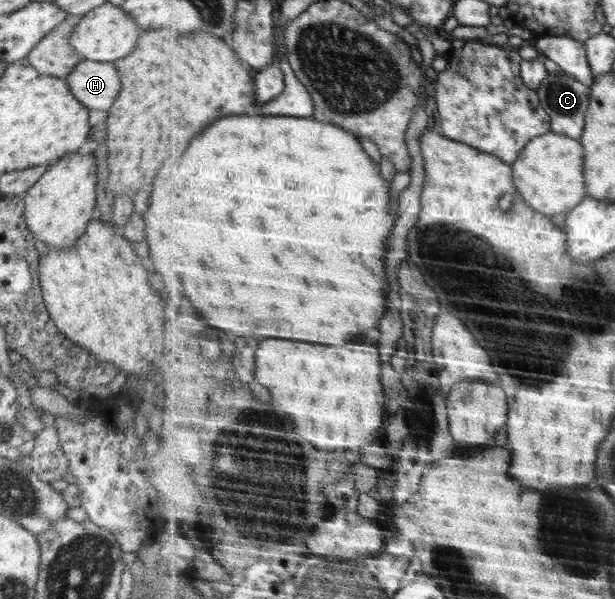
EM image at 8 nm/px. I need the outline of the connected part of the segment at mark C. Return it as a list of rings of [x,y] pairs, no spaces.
[[[568,72],[550,73],[539,90],[546,112],[553,118],[553,130],[576,139],[585,135],[593,87]]]

